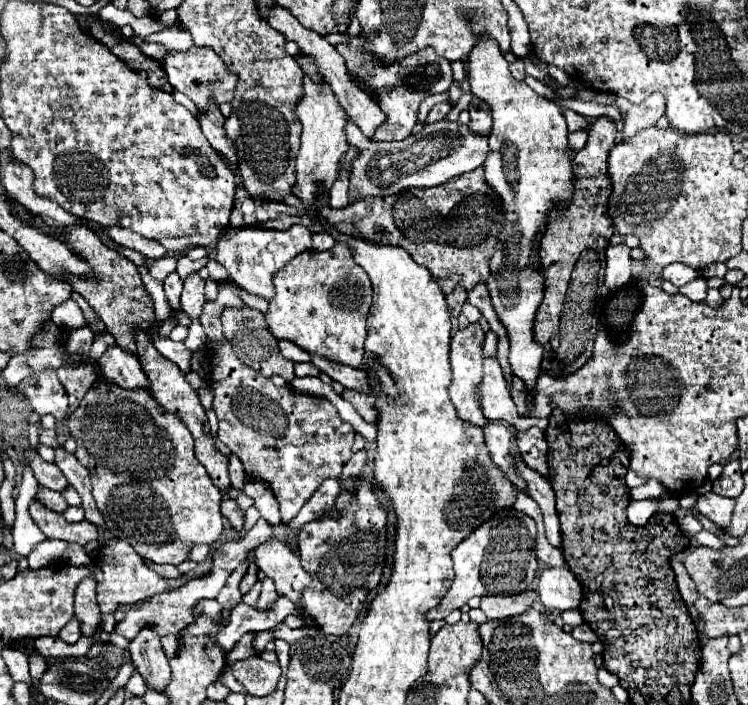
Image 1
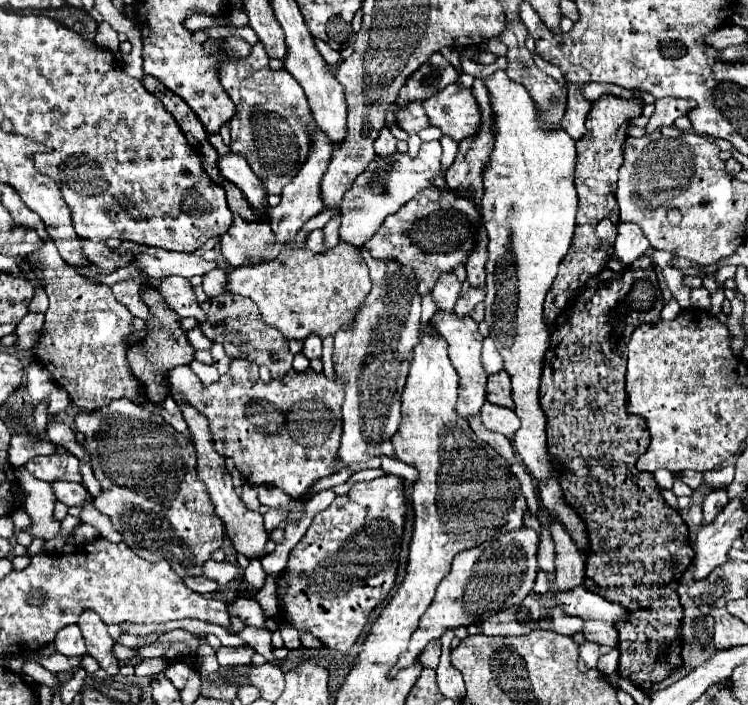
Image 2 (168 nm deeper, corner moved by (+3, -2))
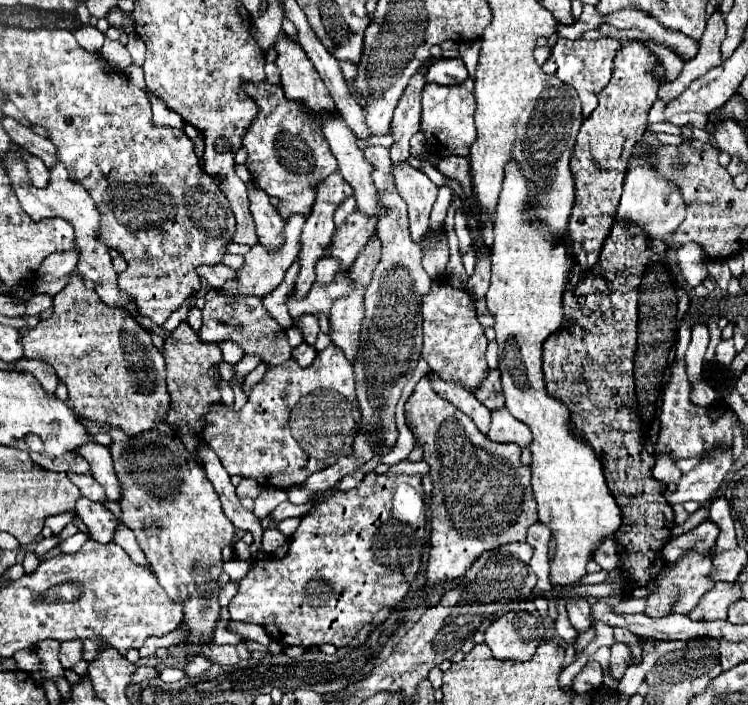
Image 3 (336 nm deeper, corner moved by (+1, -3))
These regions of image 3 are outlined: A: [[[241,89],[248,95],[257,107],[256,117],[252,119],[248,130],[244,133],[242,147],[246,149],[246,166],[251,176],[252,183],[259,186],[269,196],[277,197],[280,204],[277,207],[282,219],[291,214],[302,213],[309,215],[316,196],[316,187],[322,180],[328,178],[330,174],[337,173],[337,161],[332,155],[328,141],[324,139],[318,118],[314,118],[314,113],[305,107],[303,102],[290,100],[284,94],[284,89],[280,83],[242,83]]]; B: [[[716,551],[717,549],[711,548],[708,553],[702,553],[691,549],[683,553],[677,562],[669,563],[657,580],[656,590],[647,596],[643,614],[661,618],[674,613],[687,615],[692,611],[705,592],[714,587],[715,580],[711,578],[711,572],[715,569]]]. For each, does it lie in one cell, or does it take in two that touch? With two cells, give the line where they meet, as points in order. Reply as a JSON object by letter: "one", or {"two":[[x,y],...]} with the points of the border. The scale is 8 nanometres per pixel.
{"A":"one","B":"one"}

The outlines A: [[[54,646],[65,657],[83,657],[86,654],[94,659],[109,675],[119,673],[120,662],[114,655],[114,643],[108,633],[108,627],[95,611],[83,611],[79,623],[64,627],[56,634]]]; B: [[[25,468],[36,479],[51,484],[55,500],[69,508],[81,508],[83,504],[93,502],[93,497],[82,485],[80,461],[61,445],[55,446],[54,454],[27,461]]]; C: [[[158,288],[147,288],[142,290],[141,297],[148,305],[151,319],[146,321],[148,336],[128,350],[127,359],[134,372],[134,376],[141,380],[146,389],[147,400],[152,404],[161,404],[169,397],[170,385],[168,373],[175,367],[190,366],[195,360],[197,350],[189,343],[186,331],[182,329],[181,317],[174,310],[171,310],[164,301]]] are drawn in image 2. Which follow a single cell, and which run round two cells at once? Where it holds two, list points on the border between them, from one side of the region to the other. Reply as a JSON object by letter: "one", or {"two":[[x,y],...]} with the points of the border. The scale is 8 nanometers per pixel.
{"A":{"two":[[77,624],[83,636],[87,653]]},"B":{"two":[[50,483],[56,480],[68,480],[81,484]]},"C":"one"}

